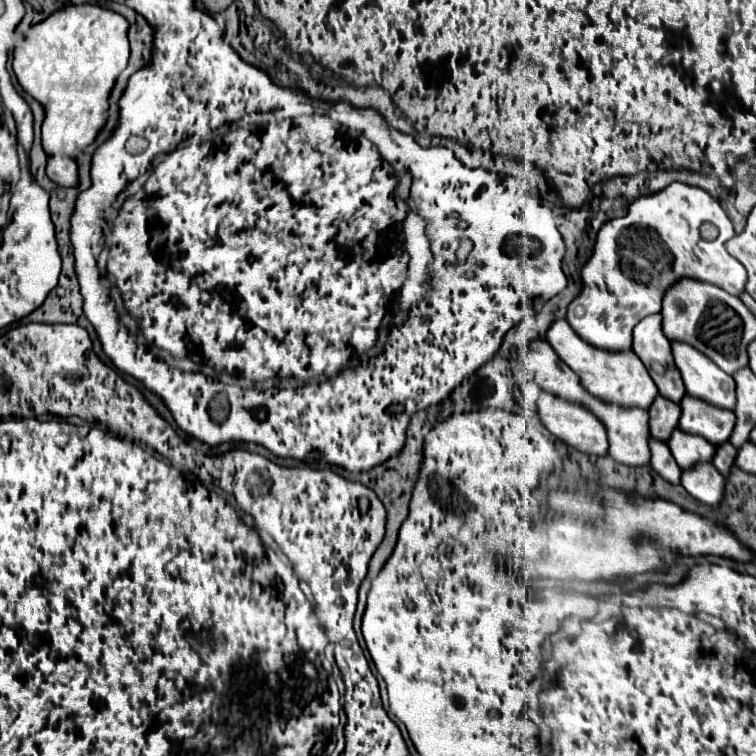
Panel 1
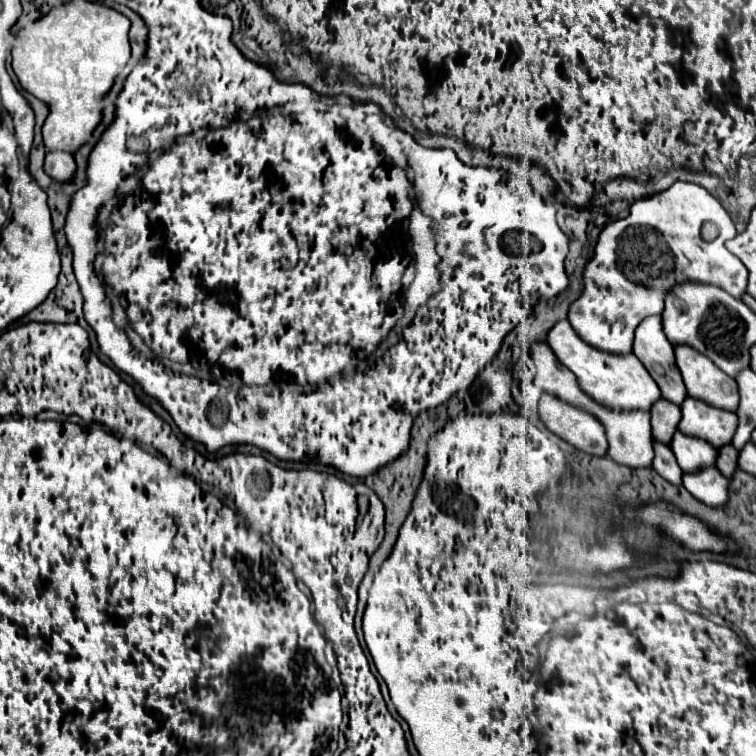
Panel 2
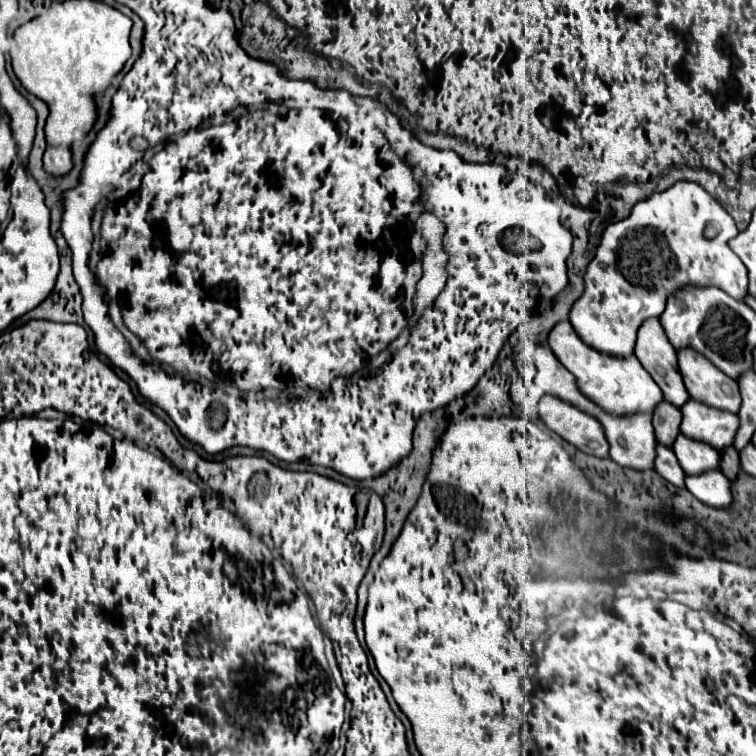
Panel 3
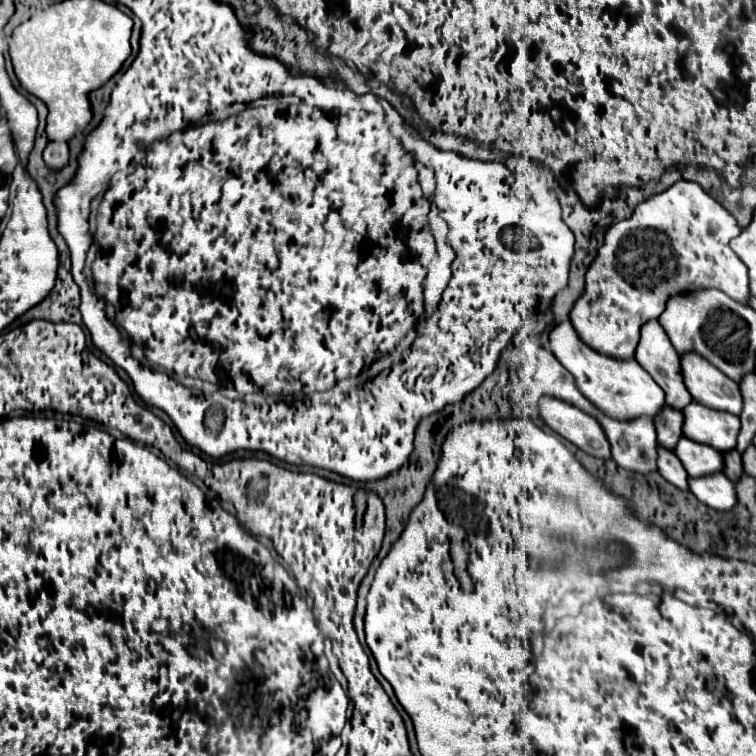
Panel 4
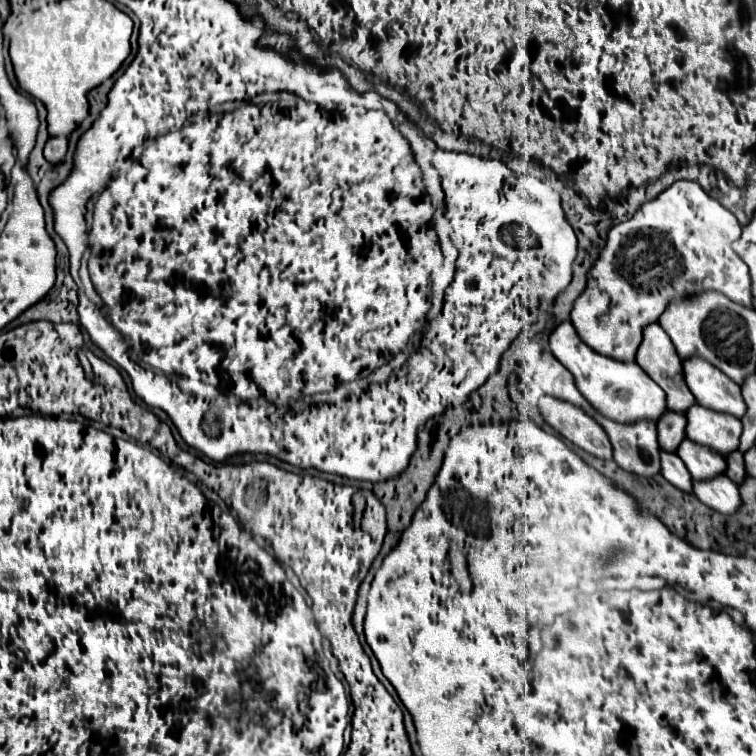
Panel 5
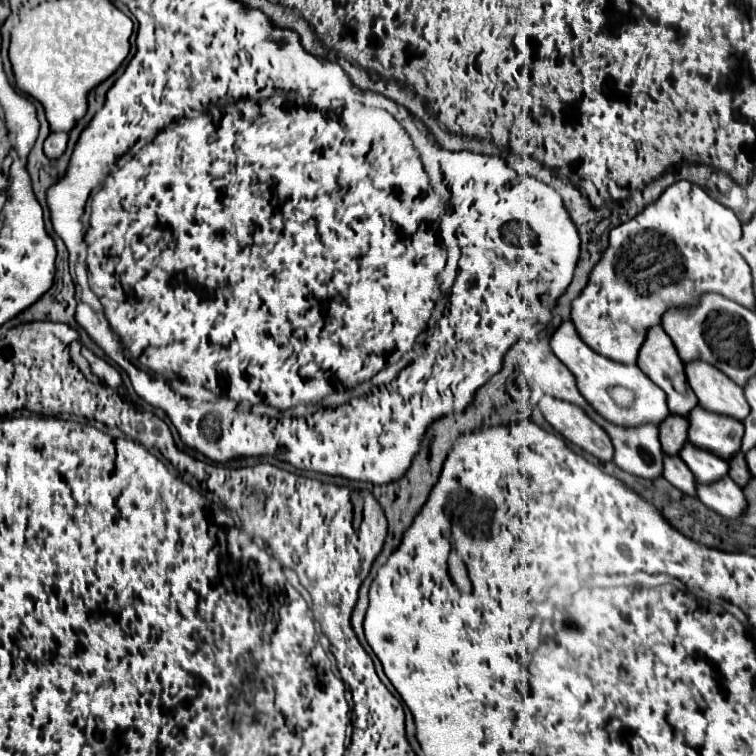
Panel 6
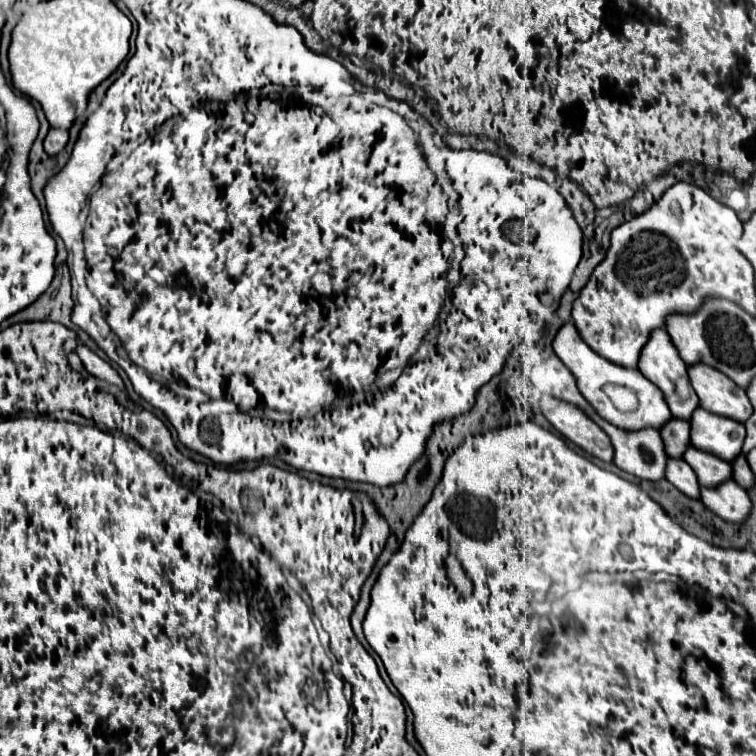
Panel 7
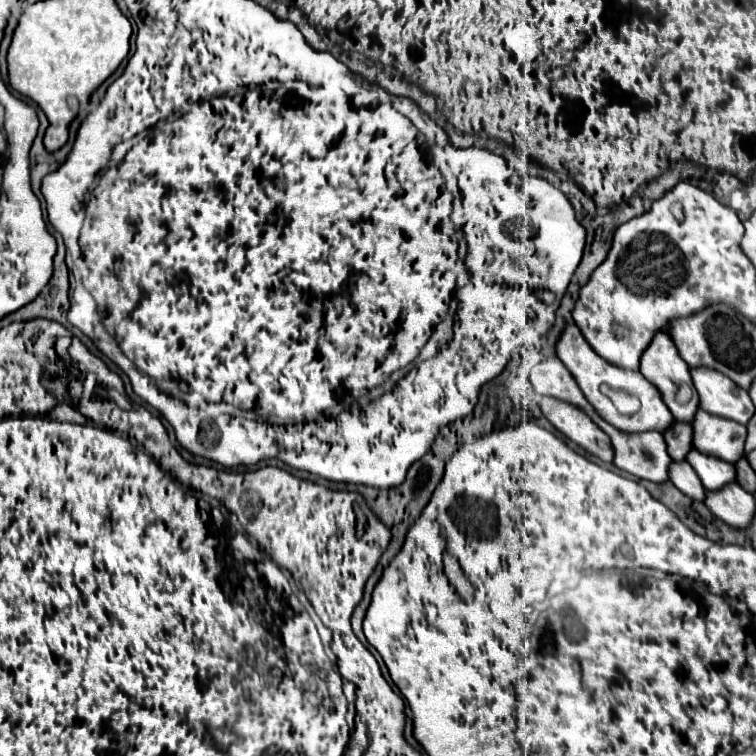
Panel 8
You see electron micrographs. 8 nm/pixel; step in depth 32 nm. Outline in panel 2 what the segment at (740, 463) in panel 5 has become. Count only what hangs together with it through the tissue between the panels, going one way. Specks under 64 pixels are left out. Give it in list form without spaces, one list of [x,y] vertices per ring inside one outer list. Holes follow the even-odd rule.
[[[726,444],[724,448],[718,450],[718,458],[716,458],[716,468],[722,472],[722,476],[730,478],[732,472],[738,468],[736,464],[736,456],[738,456],[738,450],[732,448],[732,444]]]

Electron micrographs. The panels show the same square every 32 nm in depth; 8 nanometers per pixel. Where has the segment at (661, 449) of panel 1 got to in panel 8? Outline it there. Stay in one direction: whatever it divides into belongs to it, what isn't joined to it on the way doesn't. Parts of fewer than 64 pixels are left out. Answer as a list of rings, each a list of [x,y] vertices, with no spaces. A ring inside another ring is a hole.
[[[670,462],[670,468],[668,468],[668,478],[670,482],[680,490],[684,492],[686,496],[690,496],[692,500],[704,500],[704,486],[700,484],[696,472],[690,468],[688,462]]]

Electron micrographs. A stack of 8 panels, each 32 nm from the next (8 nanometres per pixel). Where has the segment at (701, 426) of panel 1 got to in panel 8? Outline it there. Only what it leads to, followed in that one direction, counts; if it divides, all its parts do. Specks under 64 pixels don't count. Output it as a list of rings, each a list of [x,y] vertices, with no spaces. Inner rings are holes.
[[[698,410],[692,420],[692,446],[704,454],[736,464],[744,456],[746,426]]]

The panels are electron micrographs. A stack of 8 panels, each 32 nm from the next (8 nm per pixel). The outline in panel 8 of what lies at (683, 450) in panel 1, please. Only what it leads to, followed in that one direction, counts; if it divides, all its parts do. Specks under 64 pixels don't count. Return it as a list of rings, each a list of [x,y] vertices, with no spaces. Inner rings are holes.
[[[692,448],[686,454],[686,462],[694,468],[694,472],[698,474],[698,478],[706,490],[718,490],[736,480],[734,464],[728,464],[716,456],[702,454],[696,448]]]

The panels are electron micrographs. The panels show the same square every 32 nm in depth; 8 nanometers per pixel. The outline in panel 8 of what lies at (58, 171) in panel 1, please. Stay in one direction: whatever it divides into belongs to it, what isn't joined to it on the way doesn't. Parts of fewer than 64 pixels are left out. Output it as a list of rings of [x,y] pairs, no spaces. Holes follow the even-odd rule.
[[[48,126],[44,136],[44,146],[48,152],[60,150],[68,140],[68,128],[66,126]]]

